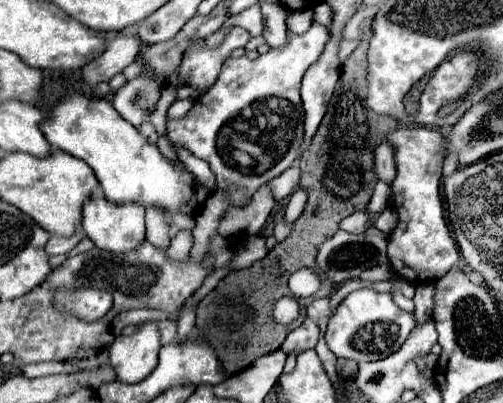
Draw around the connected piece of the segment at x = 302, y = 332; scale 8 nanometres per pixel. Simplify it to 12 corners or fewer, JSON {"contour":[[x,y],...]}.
{"contour":[[306,318],[282,344],[282,350],[314,348],[320,328]]}

